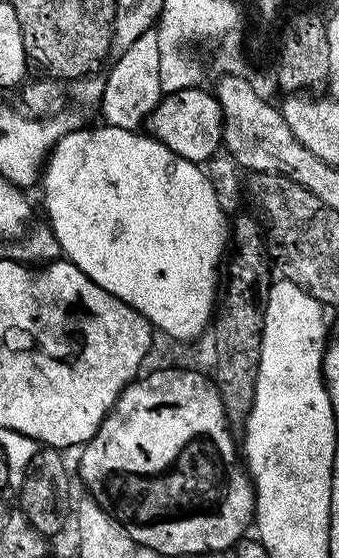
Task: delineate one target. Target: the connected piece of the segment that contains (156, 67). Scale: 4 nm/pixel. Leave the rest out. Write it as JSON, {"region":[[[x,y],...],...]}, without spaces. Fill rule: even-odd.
{"region":[[[155,27],[149,28],[132,42],[129,48],[123,50],[117,62],[112,66],[107,80],[102,81],[102,91],[99,97],[104,123],[108,126],[138,129],[146,118],[154,111],[163,97],[161,88],[161,56],[158,47]]]}

